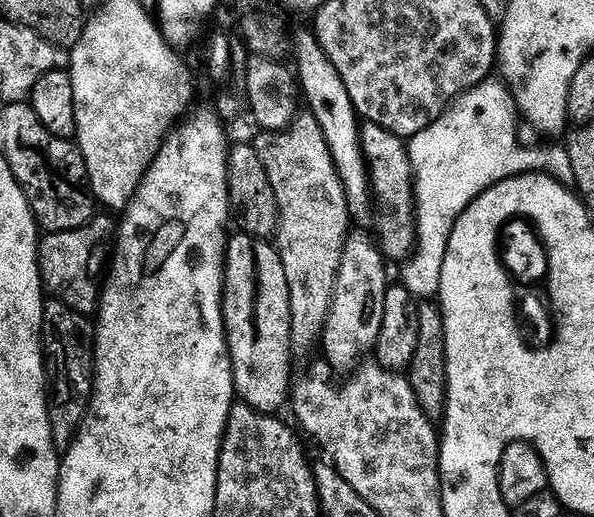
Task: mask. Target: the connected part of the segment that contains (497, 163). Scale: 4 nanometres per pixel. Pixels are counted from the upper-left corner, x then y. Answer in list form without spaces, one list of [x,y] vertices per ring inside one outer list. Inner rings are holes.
[[[487,79],[486,83],[477,84],[471,92],[464,93],[431,128],[424,129],[409,141],[410,171],[414,176],[416,243],[400,280],[415,298],[437,297],[452,230],[462,211],[478,196],[505,180],[530,173],[546,173],[563,185],[574,184],[567,149],[530,149],[518,141],[520,116],[516,111],[515,97],[505,83],[502,85],[494,79]]]

